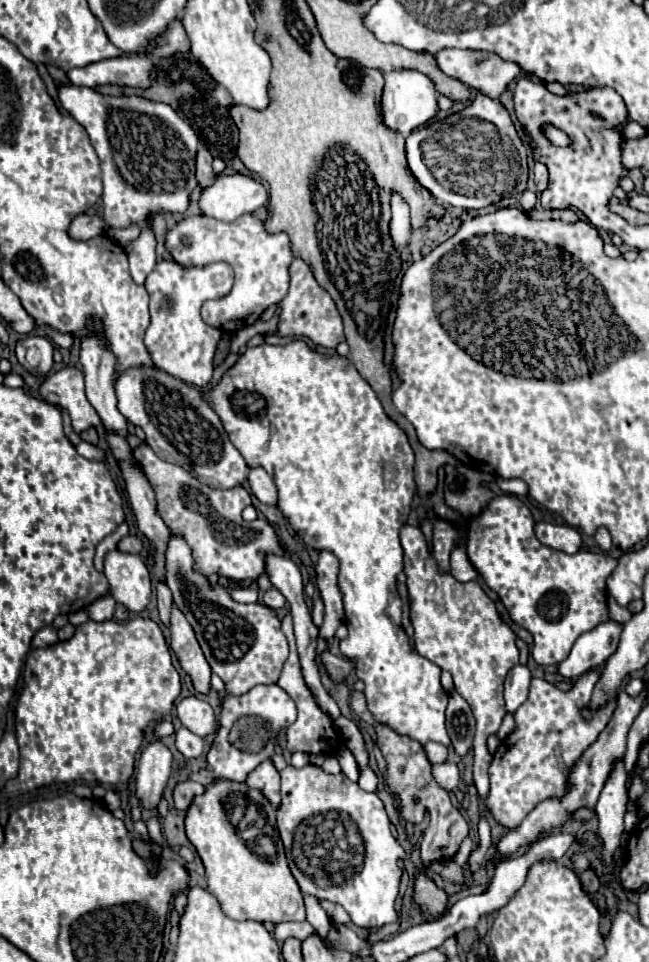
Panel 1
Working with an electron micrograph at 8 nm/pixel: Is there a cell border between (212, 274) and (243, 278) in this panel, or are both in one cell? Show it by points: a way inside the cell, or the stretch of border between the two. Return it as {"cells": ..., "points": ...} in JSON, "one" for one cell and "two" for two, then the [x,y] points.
{"cells":"two","points":[[186,266],[204,267],[214,262],[227,262],[233,268],[234,283],[231,292],[228,292],[227,296],[222,296],[220,299],[207,301]]}

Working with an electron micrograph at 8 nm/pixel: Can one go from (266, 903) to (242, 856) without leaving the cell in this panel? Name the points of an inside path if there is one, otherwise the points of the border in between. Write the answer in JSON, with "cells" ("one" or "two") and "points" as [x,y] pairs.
{"cells":"one","points":[[245,885]]}

